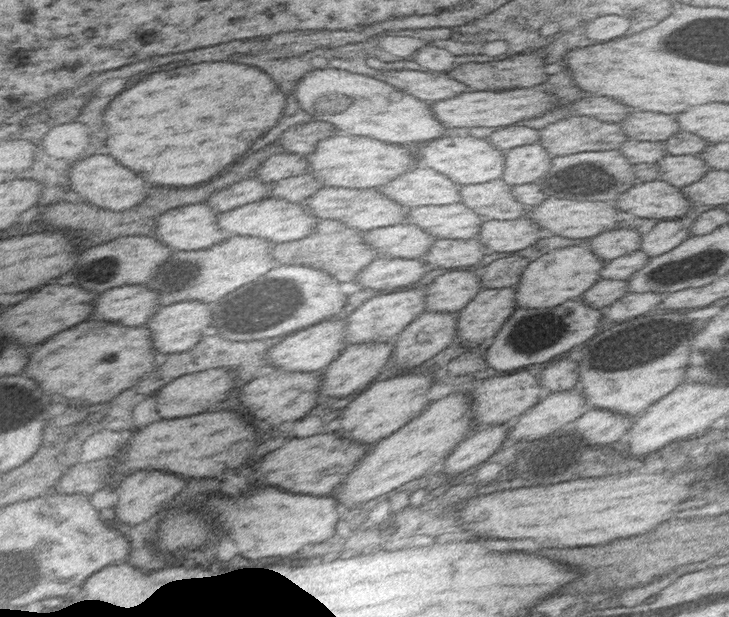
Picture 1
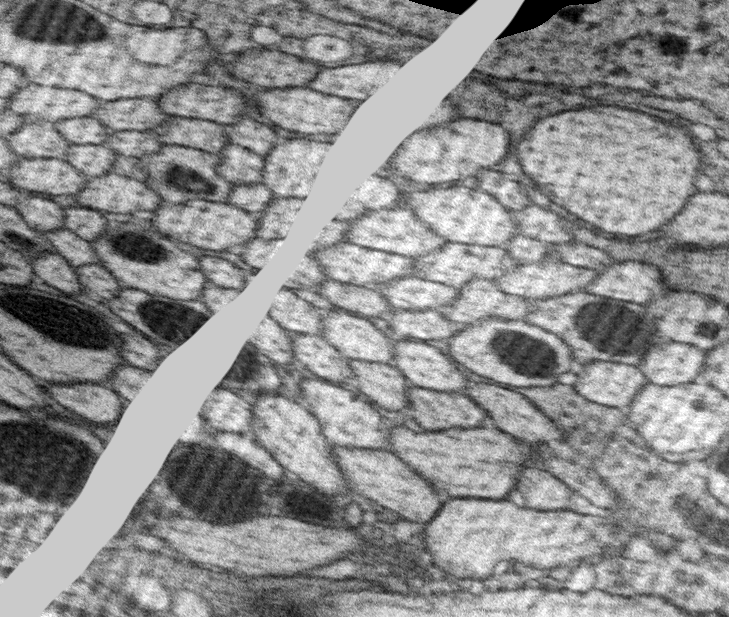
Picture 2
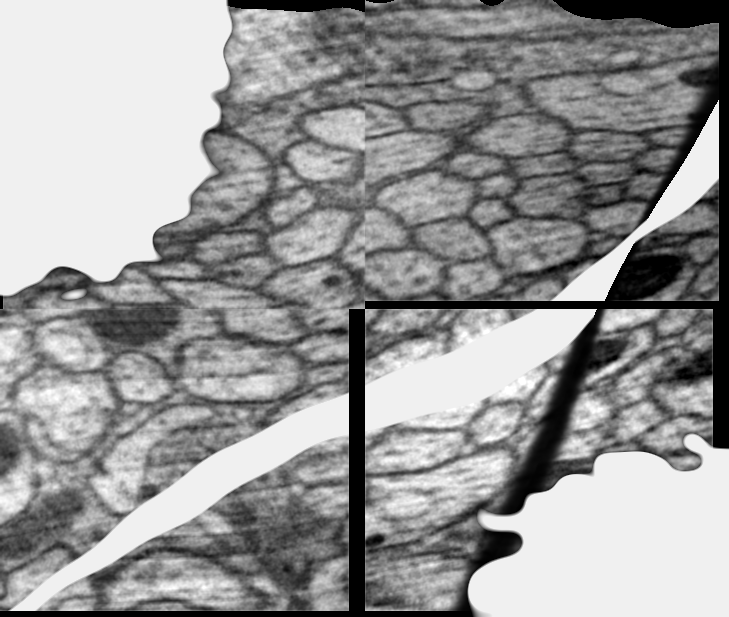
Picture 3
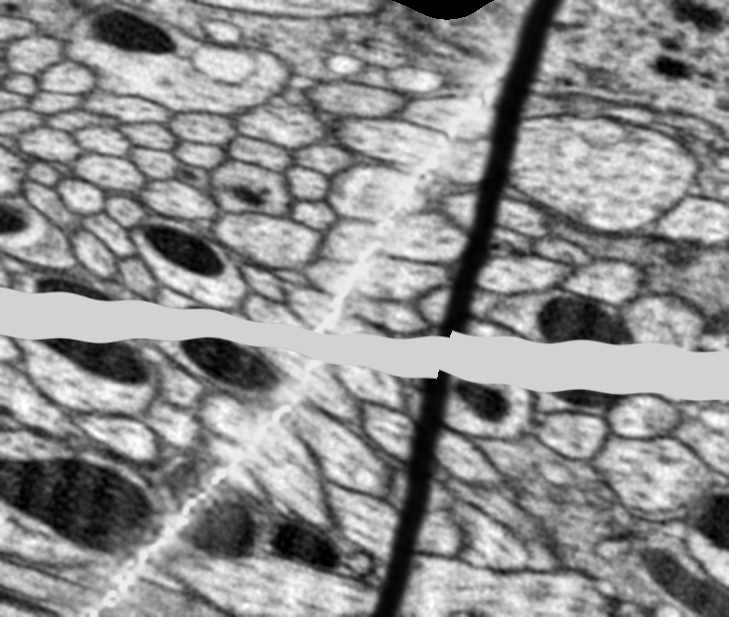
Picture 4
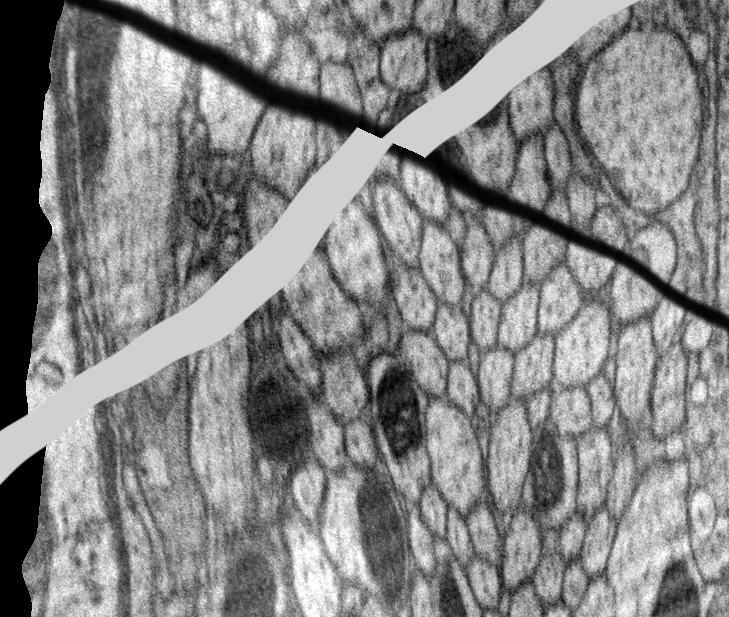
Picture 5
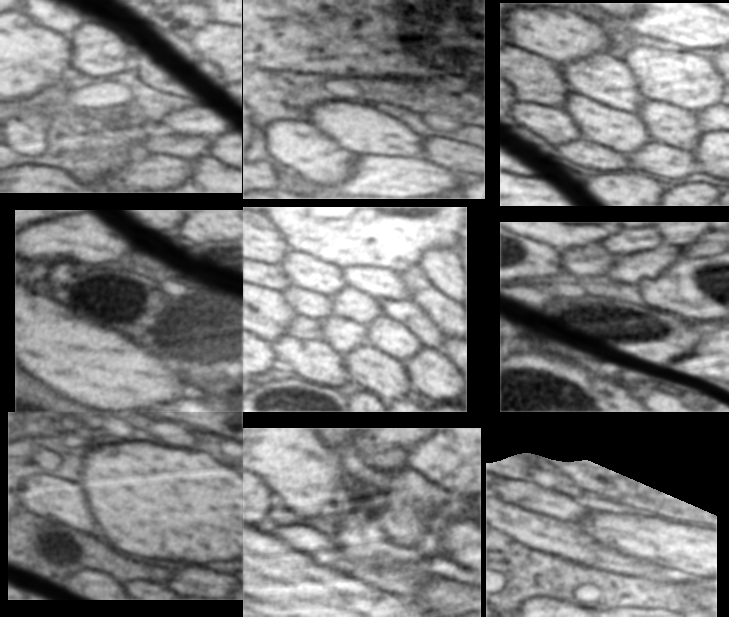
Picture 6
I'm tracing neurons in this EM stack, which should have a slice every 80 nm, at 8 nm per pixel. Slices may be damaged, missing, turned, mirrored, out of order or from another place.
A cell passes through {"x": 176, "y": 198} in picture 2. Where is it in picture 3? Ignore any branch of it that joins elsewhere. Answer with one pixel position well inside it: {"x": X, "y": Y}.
{"x": 562, "y": 195}

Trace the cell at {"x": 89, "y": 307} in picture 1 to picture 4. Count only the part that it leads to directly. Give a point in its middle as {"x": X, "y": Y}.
{"x": 728, "y": 439}

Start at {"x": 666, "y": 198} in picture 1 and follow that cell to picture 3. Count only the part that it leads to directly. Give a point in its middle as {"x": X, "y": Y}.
{"x": 625, "y": 217}

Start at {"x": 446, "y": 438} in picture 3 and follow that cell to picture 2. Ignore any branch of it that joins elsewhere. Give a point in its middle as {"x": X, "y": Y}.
{"x": 433, "y": 411}

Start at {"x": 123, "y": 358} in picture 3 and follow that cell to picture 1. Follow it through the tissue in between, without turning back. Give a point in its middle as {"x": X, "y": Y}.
{"x": 177, "y": 328}

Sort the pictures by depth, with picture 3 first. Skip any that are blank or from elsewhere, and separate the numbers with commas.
3, 6, 4, 2, 5, 1

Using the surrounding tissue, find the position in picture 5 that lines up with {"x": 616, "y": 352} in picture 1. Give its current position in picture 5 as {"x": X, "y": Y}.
{"x": 374, "y": 501}

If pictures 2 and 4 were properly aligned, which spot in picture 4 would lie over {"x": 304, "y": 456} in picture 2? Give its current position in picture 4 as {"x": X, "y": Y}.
{"x": 306, "y": 494}

